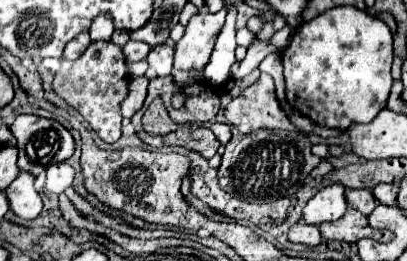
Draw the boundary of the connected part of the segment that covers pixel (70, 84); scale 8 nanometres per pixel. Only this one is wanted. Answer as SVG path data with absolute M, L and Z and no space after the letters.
M96 41L90 43L90 47L76 61L62 61L60 71L54 77L54 91L84 115L84 119L100 135L100 139L104 139L106 143L114 143L122 135L120 101L128 93L128 79L130 77L122 49L110 41Z

